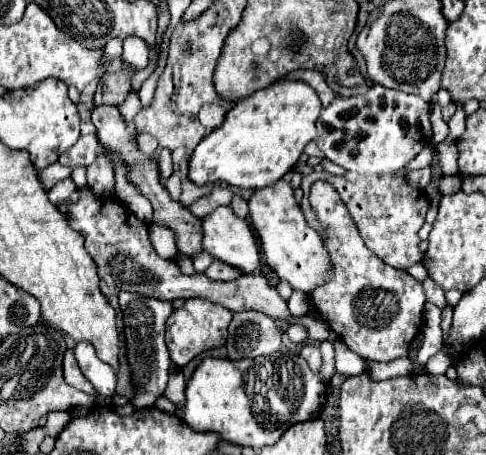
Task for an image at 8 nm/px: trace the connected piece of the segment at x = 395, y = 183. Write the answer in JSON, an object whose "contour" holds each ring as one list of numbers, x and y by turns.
{"contour":[[312,172,302,178,302,190,304,200,300,202,304,214,306,214,306,196,310,192,310,186,316,180,324,180,336,188,336,192,342,196,342,204,346,204,364,244,386,264,408,270,412,264,418,264,424,260,424,252,418,248,420,238,418,230,424,224,426,212,430,208,428,198,422,190,412,188,404,174,392,174,392,176,332,176,328,172]]}

